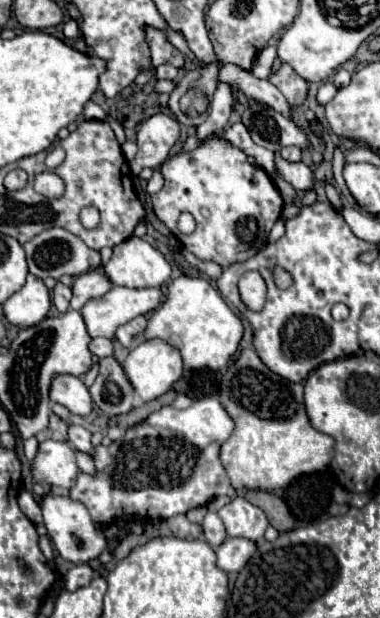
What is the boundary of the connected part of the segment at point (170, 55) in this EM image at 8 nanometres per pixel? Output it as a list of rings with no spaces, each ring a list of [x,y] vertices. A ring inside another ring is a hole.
[[[145,25],[143,31],[145,31],[145,41],[149,45],[149,51],[151,51],[151,61],[153,61],[155,67],[159,67],[163,63],[171,63],[175,67],[183,67],[185,65],[183,53],[169,43],[165,31],[153,29],[151,25]]]

